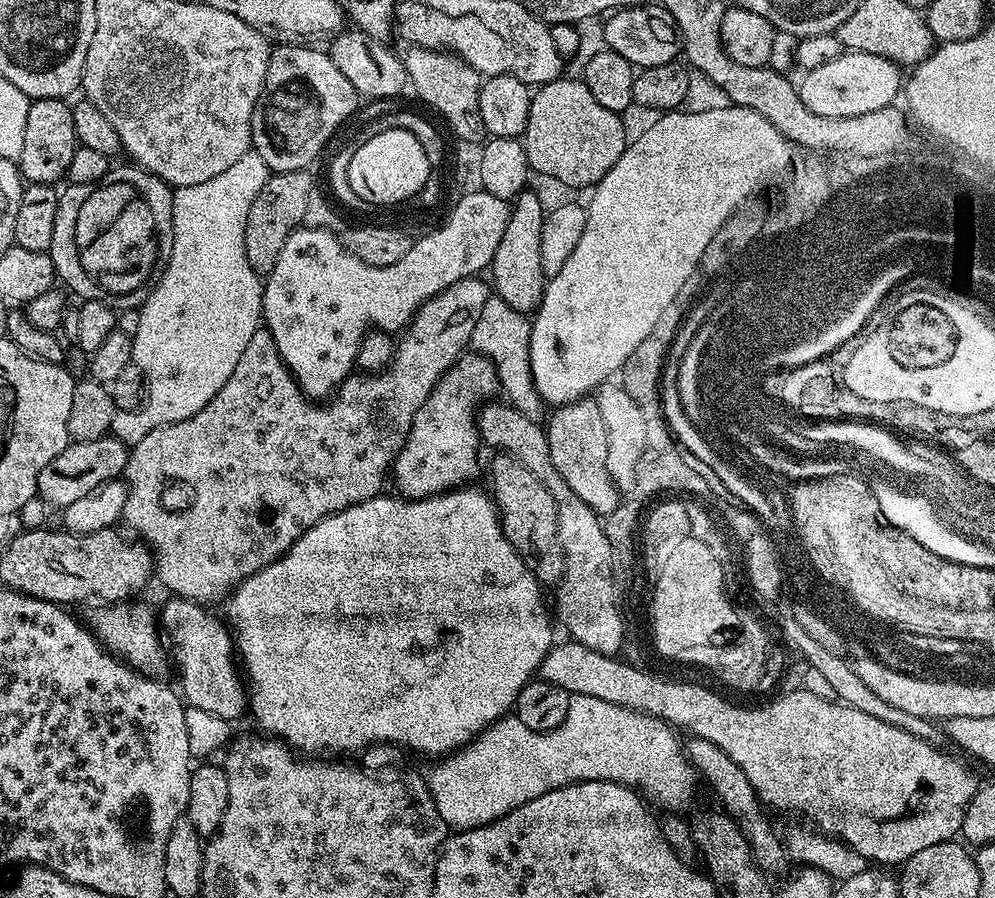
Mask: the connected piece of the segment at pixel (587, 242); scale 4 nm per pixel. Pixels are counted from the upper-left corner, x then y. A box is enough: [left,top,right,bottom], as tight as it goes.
[530,106,824,406]

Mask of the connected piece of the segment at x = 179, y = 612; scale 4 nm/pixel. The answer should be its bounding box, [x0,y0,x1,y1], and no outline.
[158,595,250,722]

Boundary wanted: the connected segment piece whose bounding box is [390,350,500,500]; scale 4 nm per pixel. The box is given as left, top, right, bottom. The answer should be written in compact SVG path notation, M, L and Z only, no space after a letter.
M475 350L461 356L456 365L436 383L430 398L422 402L422 410L418 410L410 434L390 469L391 475L396 475L395 491L401 497L421 500L427 496L436 496L440 492L451 492L453 488L471 485L475 481L472 479L480 472L480 448L482 449L476 417L482 405L495 397L492 395L497 395L499 386L500 379L494 366Z

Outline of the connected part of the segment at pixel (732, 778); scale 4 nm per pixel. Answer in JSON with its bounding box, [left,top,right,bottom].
[686,736,792,875]

